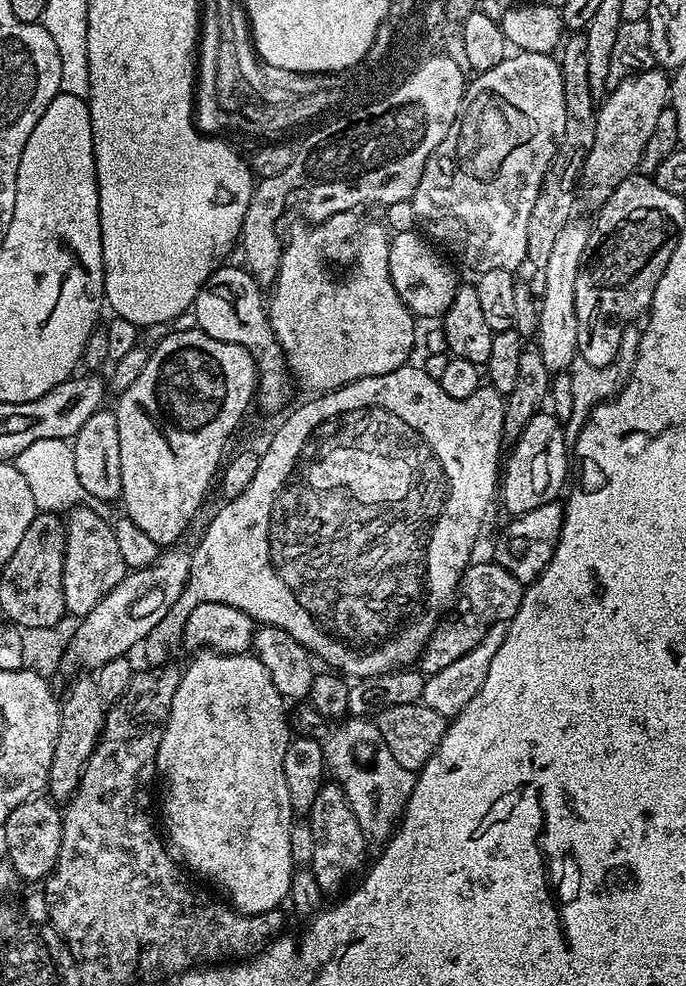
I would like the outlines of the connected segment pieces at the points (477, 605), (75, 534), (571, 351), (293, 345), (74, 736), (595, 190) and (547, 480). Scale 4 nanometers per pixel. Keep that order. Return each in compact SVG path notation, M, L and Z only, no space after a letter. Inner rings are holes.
M473 562L464 572L464 580L472 580L472 585L463 589L462 599L459 601L461 616L454 617L448 628L440 626L432 633L418 661L419 667L425 673L440 672L456 659L462 658L483 639L492 624L512 620L514 614L518 614L518 606L522 606L525 585L520 584L518 578L514 578L514 574L510 574L501 564Z
M79 506L69 507L66 512L62 590L65 609L71 615L73 612L73 617L76 618L90 614L90 610L94 610L94 606L98 606L98 602L102 602L102 598L106 598L126 575L122 550L118 550L115 527L111 523L107 524L98 513L96 508Z
M578 218L568 219L558 233L554 251L550 253L550 263L546 266L546 290L539 297L540 317L538 318L538 332L534 339L535 347L542 354L542 362L546 362L549 373L556 374L571 369L581 347L578 338L578 314L576 313L576 299L574 290L578 282L578 266L582 262L582 254L586 250L588 241L588 225Z
M356 210L339 212L330 218L319 222L309 223L308 228L300 228L292 237L287 237L280 253L280 269L276 272L276 278L271 285L272 297L266 303L268 322L272 325L276 340L282 346L284 359L288 362L291 375L304 388L309 388L309 393L323 394L333 392L334 389L342 387L343 384L351 384L354 380L361 380L367 376L381 376L387 372L393 372L405 367L409 363L408 355L412 352L412 347L416 344L416 324L417 321L412 315L412 311L402 302L402 298L394 290L394 282L390 274L390 232L379 220L367 220Z
M80 674L76 678L77 680L68 688L68 697L63 697L60 705L60 729L56 735L54 758L50 762L48 771L46 792L56 802L71 800L82 778L84 768L88 765L89 758L92 757L93 750L100 743L104 730L106 701L101 696L95 679L88 674Z
M652 66L647 70L628 74L616 88L603 97L596 113L594 146L584 163L583 179L588 180L588 196L596 206L608 196L627 176L633 175L640 167L643 150L657 125L659 112L670 100L670 76L667 71ZM652 68L652 69L650 69Z
M548 410L535 412L526 422L522 434L515 437L512 453L507 453L506 459L502 464L500 479L500 498L504 500L505 508L510 512L509 515L517 516L522 513L529 513L530 510L537 509L538 506L555 503L566 484L568 476L568 456L570 460L570 444L564 441L564 428L548 413Z

